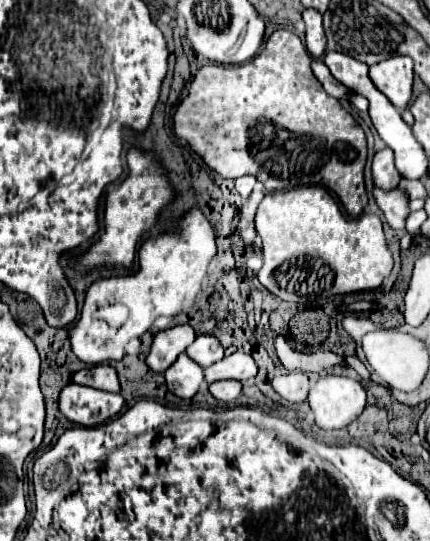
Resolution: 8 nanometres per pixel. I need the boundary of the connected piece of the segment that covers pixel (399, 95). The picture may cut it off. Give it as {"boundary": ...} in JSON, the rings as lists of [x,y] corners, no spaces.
{"boundary":[[[395,55],[369,67],[369,77],[375,87],[397,107],[405,109],[411,99],[413,87],[413,61],[411,57]]]}

